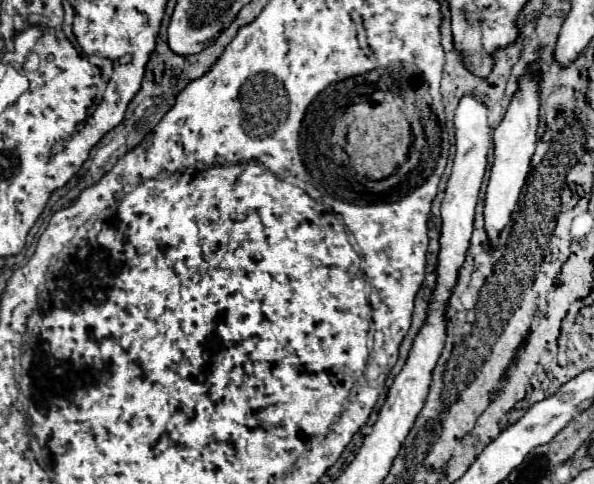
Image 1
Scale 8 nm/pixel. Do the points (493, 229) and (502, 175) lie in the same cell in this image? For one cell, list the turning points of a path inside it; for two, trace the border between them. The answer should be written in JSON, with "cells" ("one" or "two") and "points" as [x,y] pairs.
{"cells":"one","points":[[496,203]]}

